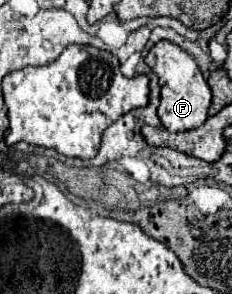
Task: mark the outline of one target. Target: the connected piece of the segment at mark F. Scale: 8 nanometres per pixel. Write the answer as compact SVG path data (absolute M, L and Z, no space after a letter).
M158 41L150 49L146 57L146 65L160 77L162 99L158 107L158 117L162 121L162 127L166 127L168 131L188 131L188 129L200 127L208 117L208 107L212 103L212 91L206 79L202 77L194 57L190 57L184 49L180 49L178 45L170 41Z

